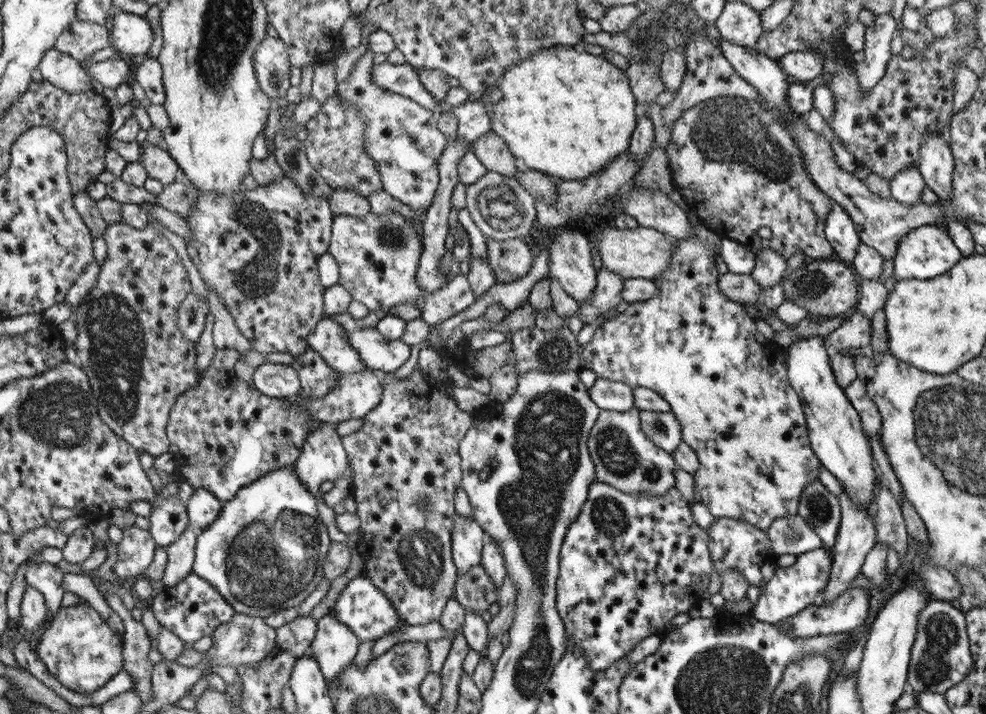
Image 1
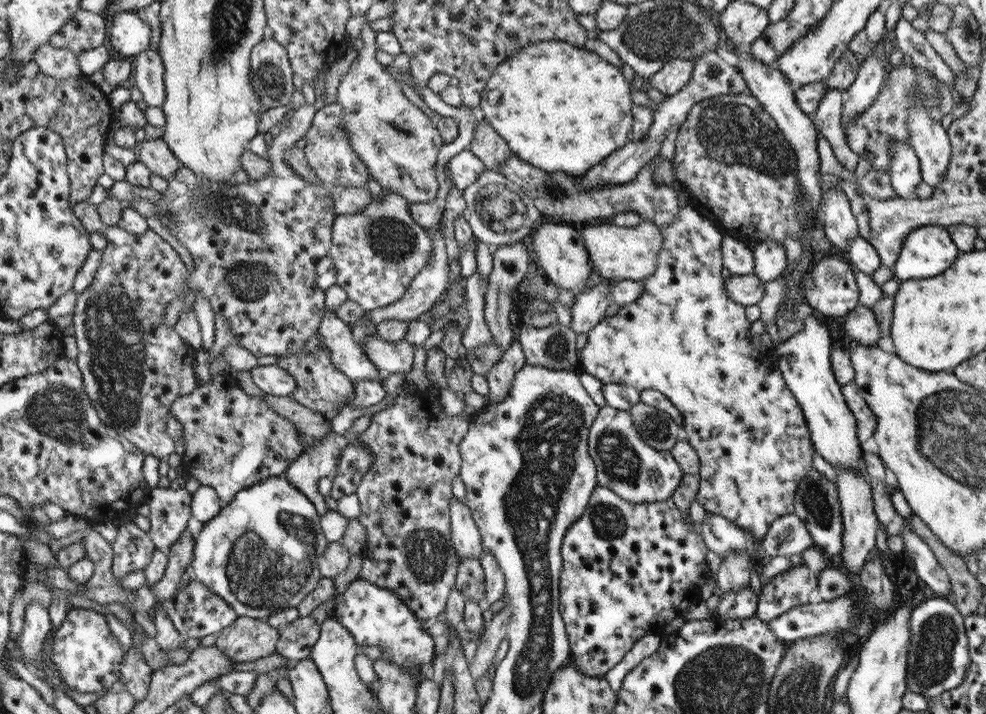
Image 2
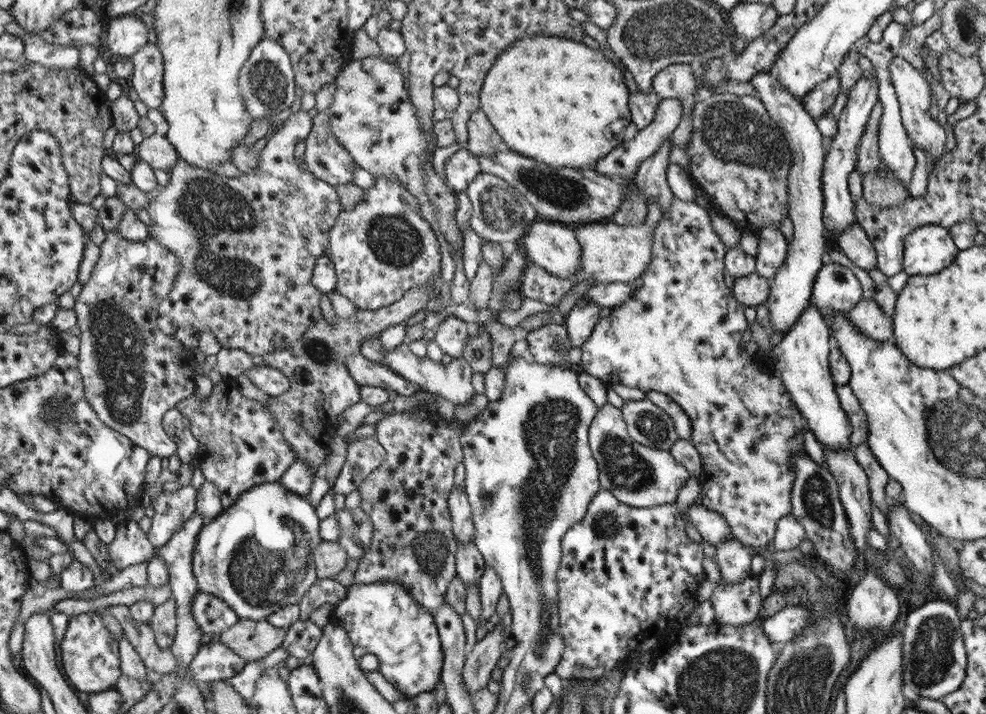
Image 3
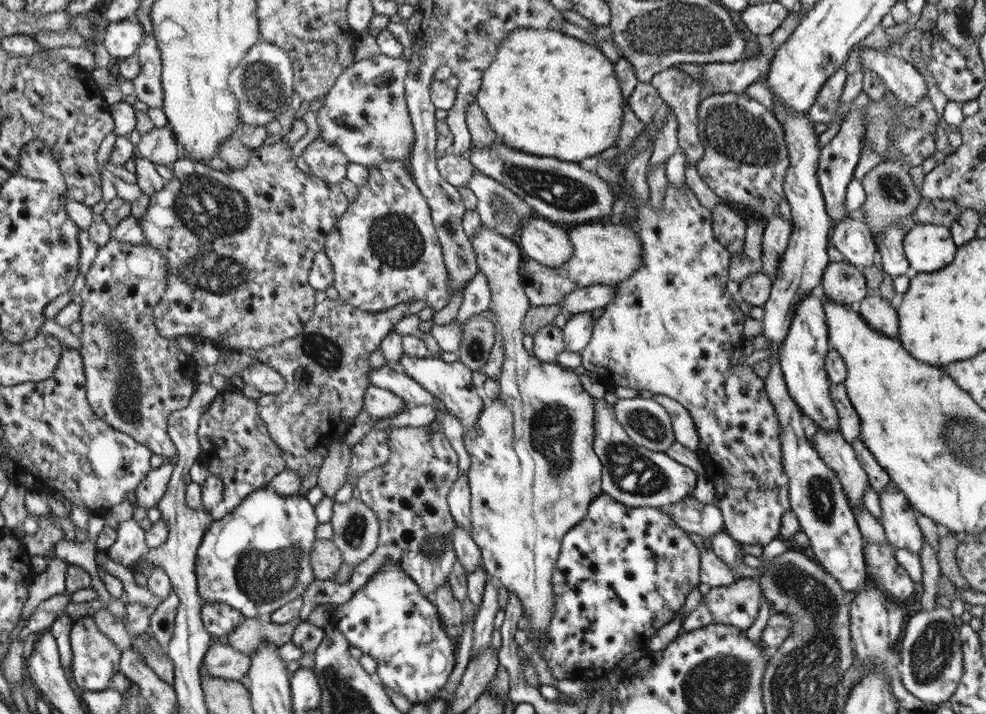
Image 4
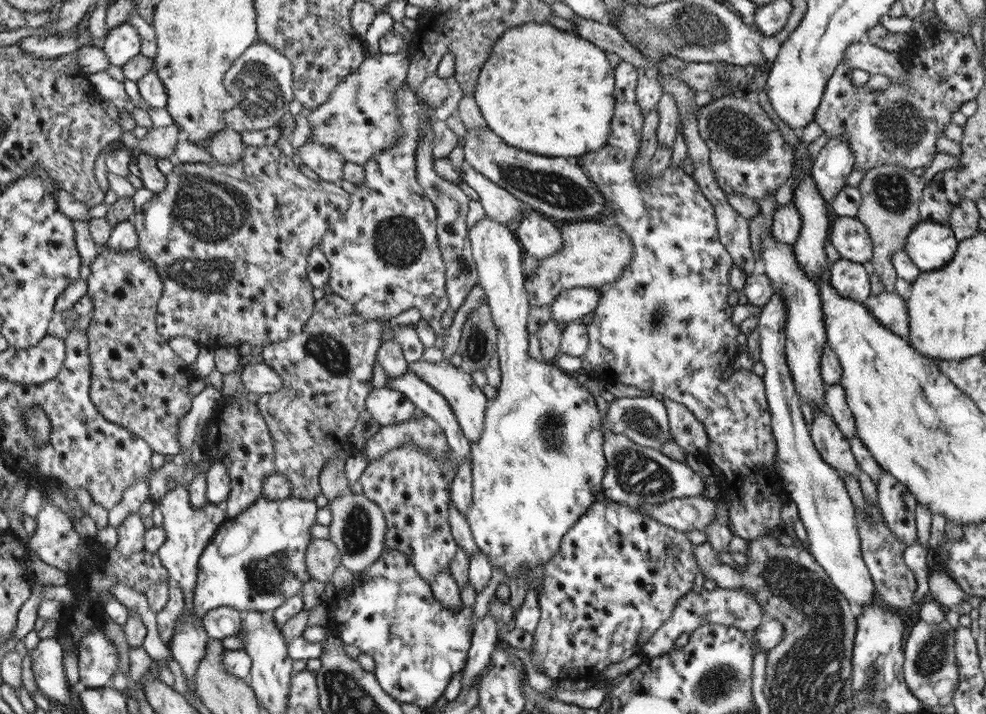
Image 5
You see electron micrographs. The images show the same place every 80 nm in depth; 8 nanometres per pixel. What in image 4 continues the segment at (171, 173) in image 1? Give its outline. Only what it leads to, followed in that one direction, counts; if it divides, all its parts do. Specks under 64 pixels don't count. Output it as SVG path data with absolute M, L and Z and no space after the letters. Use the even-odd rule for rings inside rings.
M171 127L154 128L148 134L144 134L136 150L138 150L137 156L164 166L170 166L180 158L180 148Z

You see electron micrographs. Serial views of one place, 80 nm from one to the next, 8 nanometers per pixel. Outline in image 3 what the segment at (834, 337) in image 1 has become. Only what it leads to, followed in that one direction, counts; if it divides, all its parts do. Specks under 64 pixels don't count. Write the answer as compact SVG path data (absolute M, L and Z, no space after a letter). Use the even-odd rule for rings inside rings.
M874 298L860 299L847 316L860 334L868 336L868 339L887 341L894 336L893 317L886 317Z

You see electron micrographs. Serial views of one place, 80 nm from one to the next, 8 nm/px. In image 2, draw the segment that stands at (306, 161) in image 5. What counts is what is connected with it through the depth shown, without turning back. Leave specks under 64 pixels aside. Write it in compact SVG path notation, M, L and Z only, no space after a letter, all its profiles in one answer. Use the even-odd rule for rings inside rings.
M338 102L324 105L315 113L315 119L308 131L307 143L305 145L305 157L310 168L329 187L367 187L370 172L359 154L352 149L351 140L347 137L347 128L342 124L343 106Z

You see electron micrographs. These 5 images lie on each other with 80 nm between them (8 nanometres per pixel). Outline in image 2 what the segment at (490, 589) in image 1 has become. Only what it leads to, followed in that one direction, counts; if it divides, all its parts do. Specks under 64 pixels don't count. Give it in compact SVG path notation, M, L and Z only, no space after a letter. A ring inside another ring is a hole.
M465 558L459 561L455 588L462 593L465 601L482 602L486 597L485 574L479 558Z

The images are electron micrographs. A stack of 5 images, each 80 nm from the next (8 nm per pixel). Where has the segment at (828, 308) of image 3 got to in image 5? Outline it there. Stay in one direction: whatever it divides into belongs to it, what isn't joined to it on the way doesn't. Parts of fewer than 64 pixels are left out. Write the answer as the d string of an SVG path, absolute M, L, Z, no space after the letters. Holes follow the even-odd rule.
M839 259L826 272L831 287L840 296L865 301L870 296L870 270L866 264Z

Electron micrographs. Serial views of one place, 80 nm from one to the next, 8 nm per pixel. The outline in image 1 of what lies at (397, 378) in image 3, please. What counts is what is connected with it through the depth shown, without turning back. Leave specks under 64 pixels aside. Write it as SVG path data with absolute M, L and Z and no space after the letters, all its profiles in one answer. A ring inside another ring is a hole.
M328 315L320 320L311 332L308 348L316 350L316 353L338 373L356 374L355 372L368 370L364 361L360 361L358 352L346 343L346 330Z

